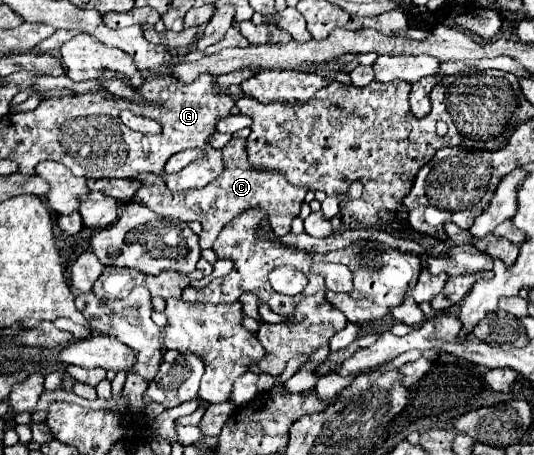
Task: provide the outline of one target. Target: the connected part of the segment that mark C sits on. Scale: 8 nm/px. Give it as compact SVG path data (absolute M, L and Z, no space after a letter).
M232 140L224 150L228 150L228 168L224 168L218 178L214 178L206 188L186 190L186 192L170 192L162 186L160 178L154 174L140 174L140 188L134 194L134 200L148 206L152 212L164 218L176 218L182 222L198 221L203 230L199 235L199 246L202 250L212 248L214 240L222 228L238 216L246 208L264 208L270 214L270 224L278 236L290 232L292 220L300 214L300 206L306 196L306 186L290 184L282 174L274 170L256 170L250 166L246 156L246 140Z

